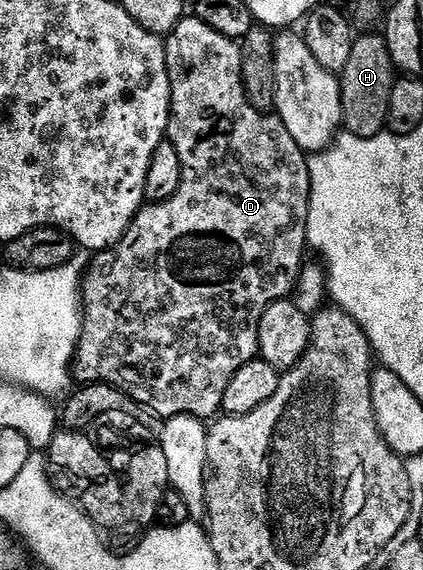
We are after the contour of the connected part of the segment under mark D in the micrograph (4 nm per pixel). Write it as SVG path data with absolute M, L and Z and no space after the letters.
M184 18L179 21L179 25L174 28L166 37L165 43L167 45L167 69L169 70L169 82L171 83L171 123L169 125L169 142L177 150L177 158L181 158L181 186L177 186L177 194L173 194L173 198L163 200L159 204L150 202L144 203L143 207L136 212L135 217L131 219L131 225L127 228L118 244L110 250L104 250L94 257L95 261L90 261L89 267L86 269L85 275L81 281L81 311L83 313L83 328L97 328L103 322L109 322L109 326L103 326L103 336L137 336L139 348L131 348L123 354L123 358L119 360L119 372L123 372L125 376L117 376L116 388L120 388L122 392L127 393L136 404L142 406L148 413L156 412L159 418L166 418L169 416L195 416L198 420L207 422L212 419L222 409L223 394L227 389L228 382L235 371L243 364L249 363L251 360L259 356L259 319L261 314L273 303L274 300L286 300L296 291L300 275L305 267L303 261L303 248L308 247L307 242L307 203L311 200L311 179L307 170L307 159L302 148L297 146L297 142L293 142L293 138L289 135L289 130L285 130L285 126L281 122L281 118L277 114L270 114L266 116L263 112L258 112L254 108L252 101L249 99L247 89L243 87L243 49L238 43L229 38L225 38L225 34L217 34L217 30L213 30L209 26L205 26L205 22L196 20L194 18Z

